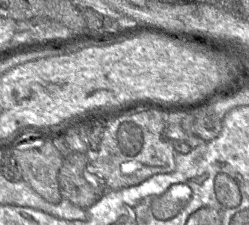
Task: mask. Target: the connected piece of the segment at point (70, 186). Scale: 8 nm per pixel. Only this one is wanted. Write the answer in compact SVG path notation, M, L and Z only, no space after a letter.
M72 152L65 156L58 174L60 194L72 204L87 209L104 195L104 186L87 172L86 153Z

